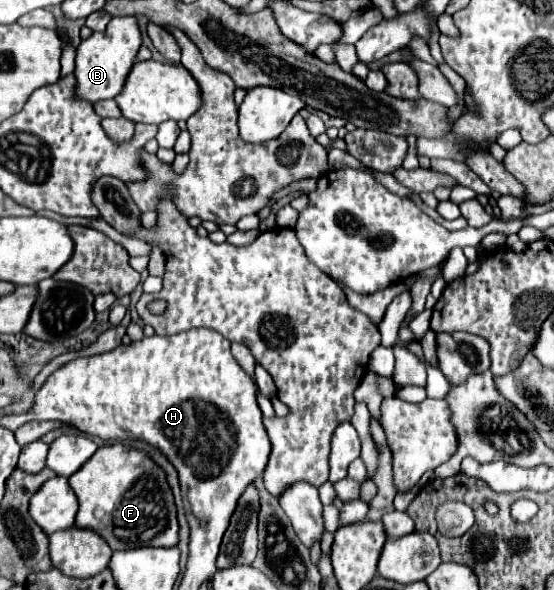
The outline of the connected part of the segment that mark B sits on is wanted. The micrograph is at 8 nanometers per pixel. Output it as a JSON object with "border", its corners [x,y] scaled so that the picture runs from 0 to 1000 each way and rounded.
{"border":[[[204,29],[190,49],[190,56],[168,56],[161,66],[146,69],[135,93],[135,131],[139,131],[139,161],[171,175],[175,168],[204,168],[226,131],[244,107],[244,93],[255,80],[255,49],[247,29]]]}

